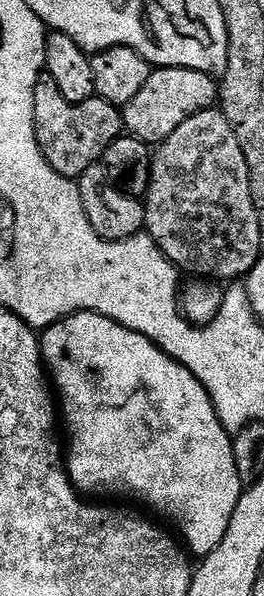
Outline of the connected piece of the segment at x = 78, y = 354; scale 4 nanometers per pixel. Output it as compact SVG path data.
M74 313L72 317L62 317L47 329L42 330L43 364L53 382L58 404L61 406L61 421L67 424L65 433L65 464L71 484L80 494L112 493L115 497L136 497L143 505L156 509L163 517L168 517L179 528L178 536L182 544L199 559L217 551L217 543L225 539L225 531L229 531L229 519L233 519L233 511L237 511L237 503L241 499L245 486L238 478L237 463L234 462L234 443L232 434L221 427L221 419L217 419L217 411L213 407L213 399L205 387L179 361L175 361L165 351L161 351L145 335L137 331L129 331L129 327L121 327L113 319L100 313Z

